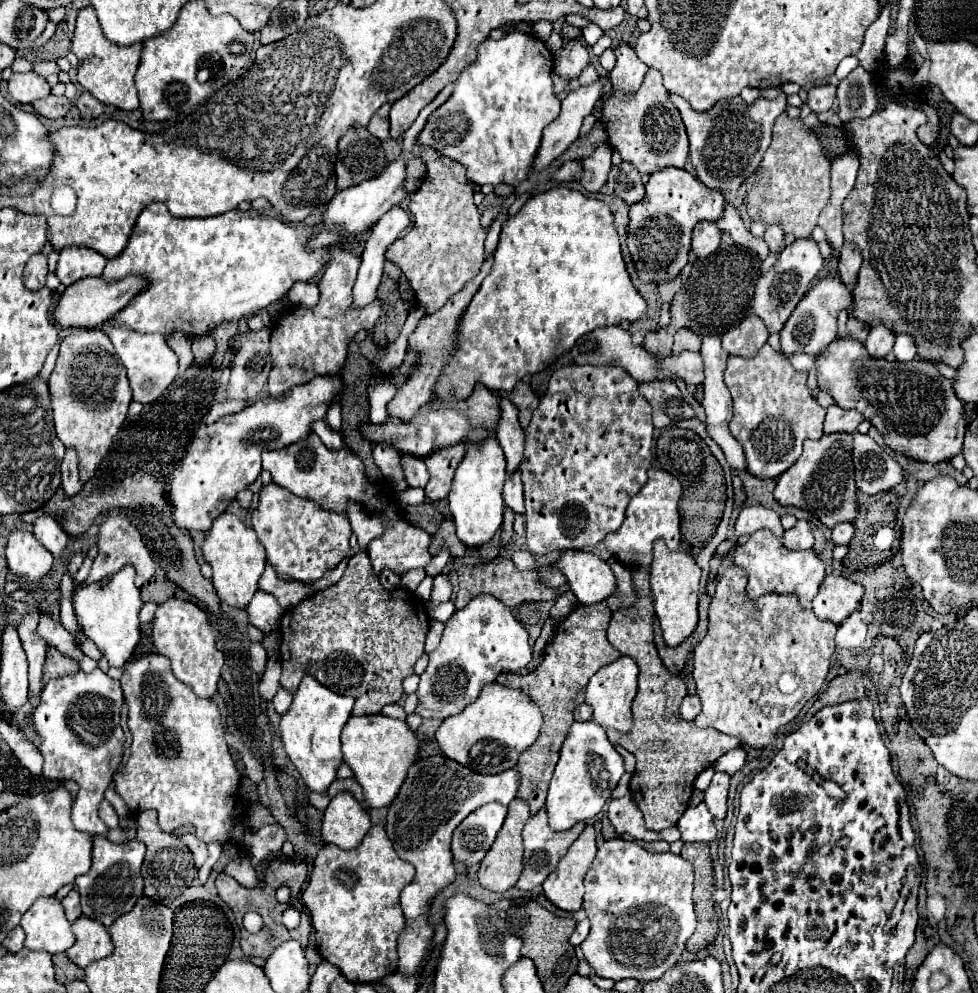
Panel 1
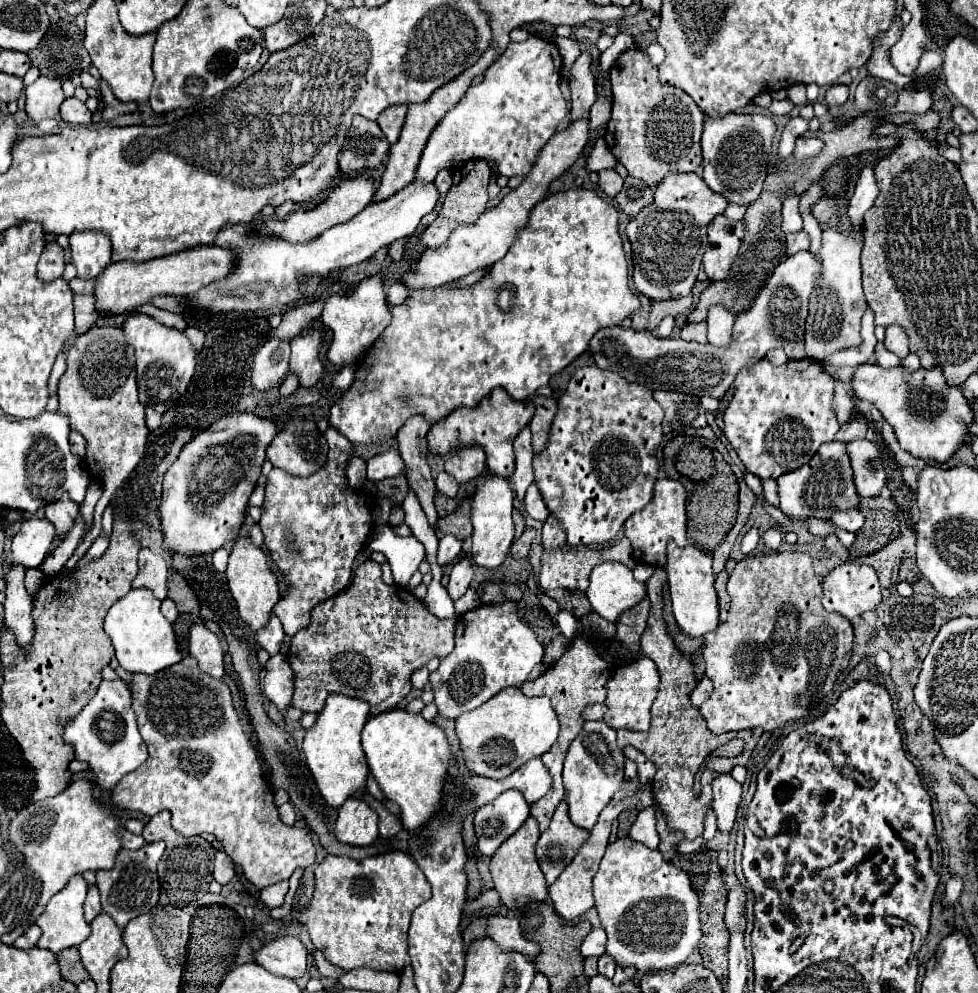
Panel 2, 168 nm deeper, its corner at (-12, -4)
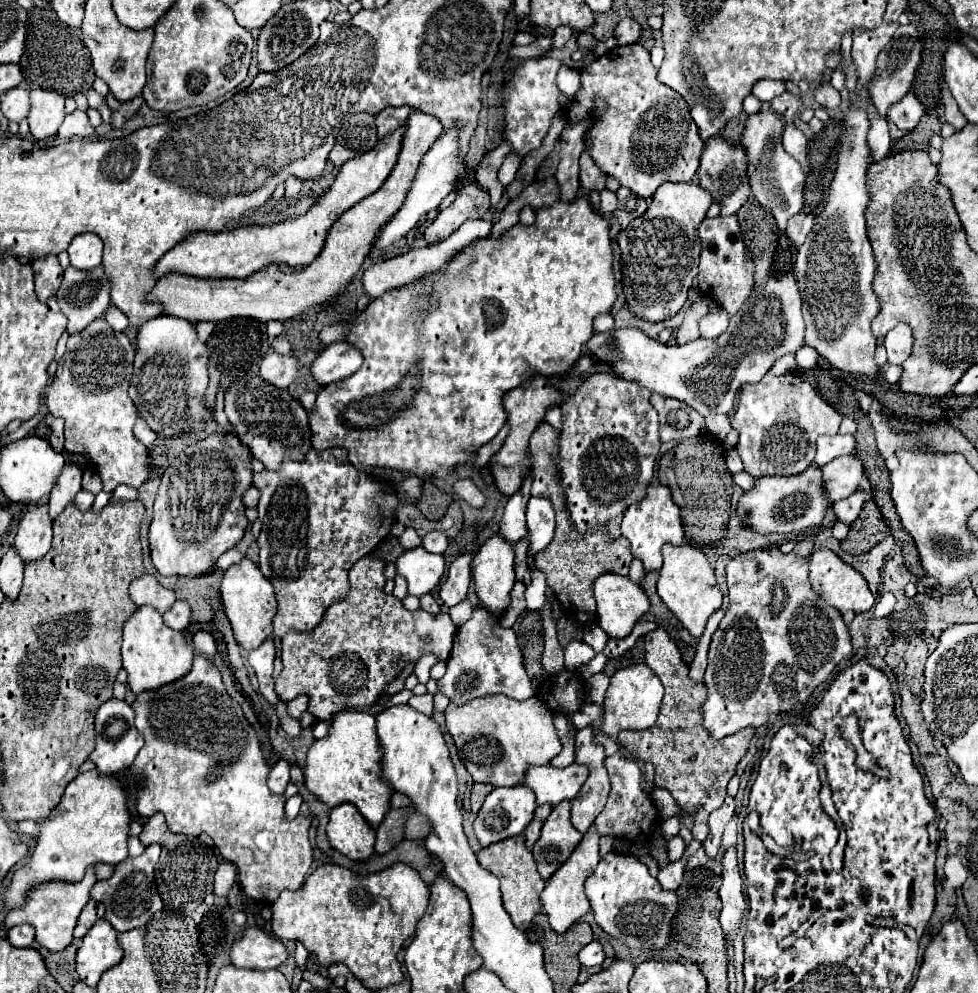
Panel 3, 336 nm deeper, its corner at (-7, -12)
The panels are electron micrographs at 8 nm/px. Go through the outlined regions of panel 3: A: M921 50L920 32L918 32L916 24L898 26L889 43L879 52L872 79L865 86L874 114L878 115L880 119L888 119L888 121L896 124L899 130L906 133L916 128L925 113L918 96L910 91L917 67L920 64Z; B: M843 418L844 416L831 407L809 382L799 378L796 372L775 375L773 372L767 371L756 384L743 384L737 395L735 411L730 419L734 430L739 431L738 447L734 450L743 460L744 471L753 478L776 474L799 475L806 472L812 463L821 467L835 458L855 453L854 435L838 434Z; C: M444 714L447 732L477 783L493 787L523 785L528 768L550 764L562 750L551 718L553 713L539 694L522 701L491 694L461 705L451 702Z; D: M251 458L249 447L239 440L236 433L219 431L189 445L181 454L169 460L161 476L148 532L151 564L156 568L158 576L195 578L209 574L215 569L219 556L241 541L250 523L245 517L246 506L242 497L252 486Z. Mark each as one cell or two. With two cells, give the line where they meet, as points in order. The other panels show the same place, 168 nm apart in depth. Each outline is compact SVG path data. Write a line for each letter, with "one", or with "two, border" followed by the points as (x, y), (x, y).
A: two, border (910, 91), (889, 110), (887, 113), (888, 118)
B: two, border (837, 434), (822, 434), (815, 441), (813, 462)
C: one
D: one

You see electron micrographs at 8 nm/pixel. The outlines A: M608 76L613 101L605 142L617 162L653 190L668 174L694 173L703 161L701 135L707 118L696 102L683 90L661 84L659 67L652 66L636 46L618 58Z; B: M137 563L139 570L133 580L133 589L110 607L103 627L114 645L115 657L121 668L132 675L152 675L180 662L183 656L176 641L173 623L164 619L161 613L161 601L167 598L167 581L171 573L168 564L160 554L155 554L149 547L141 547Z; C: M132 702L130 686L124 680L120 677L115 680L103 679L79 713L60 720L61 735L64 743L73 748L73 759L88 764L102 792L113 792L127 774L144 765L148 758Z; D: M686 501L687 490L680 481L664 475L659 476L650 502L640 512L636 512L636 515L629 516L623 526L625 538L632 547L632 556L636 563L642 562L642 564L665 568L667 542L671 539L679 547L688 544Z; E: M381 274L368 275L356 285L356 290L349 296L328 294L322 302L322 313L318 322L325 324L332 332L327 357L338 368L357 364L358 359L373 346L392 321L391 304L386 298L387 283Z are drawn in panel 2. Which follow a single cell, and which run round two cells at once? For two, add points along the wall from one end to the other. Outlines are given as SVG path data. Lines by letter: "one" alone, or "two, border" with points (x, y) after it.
A: one
B: two, border (133, 589), (142, 586), (147, 587), (155, 597), (161, 600)
C: one
D: one
E: one

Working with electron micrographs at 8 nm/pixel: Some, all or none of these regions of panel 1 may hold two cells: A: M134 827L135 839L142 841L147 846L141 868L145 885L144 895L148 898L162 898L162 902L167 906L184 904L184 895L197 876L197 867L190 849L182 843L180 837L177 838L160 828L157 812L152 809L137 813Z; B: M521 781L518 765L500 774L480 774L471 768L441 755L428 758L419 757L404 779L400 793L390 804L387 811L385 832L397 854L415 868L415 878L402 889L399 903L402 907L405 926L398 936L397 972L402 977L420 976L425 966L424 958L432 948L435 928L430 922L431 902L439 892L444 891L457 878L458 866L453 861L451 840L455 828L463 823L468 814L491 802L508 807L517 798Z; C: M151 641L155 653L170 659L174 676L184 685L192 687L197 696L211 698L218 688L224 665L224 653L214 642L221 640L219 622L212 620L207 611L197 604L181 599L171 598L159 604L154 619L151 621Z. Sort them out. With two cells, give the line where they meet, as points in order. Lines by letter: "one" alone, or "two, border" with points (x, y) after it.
A: one
B: one
C: one

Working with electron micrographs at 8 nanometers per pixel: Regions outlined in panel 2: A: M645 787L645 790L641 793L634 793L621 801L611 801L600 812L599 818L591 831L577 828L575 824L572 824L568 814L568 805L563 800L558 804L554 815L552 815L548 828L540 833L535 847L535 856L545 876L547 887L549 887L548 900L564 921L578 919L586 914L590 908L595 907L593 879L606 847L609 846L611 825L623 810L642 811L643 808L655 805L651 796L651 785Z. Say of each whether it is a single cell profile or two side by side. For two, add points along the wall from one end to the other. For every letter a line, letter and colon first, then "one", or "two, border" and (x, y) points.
A: two, border (590, 831), (589, 836), (577, 850), (575, 856), (548, 886)

